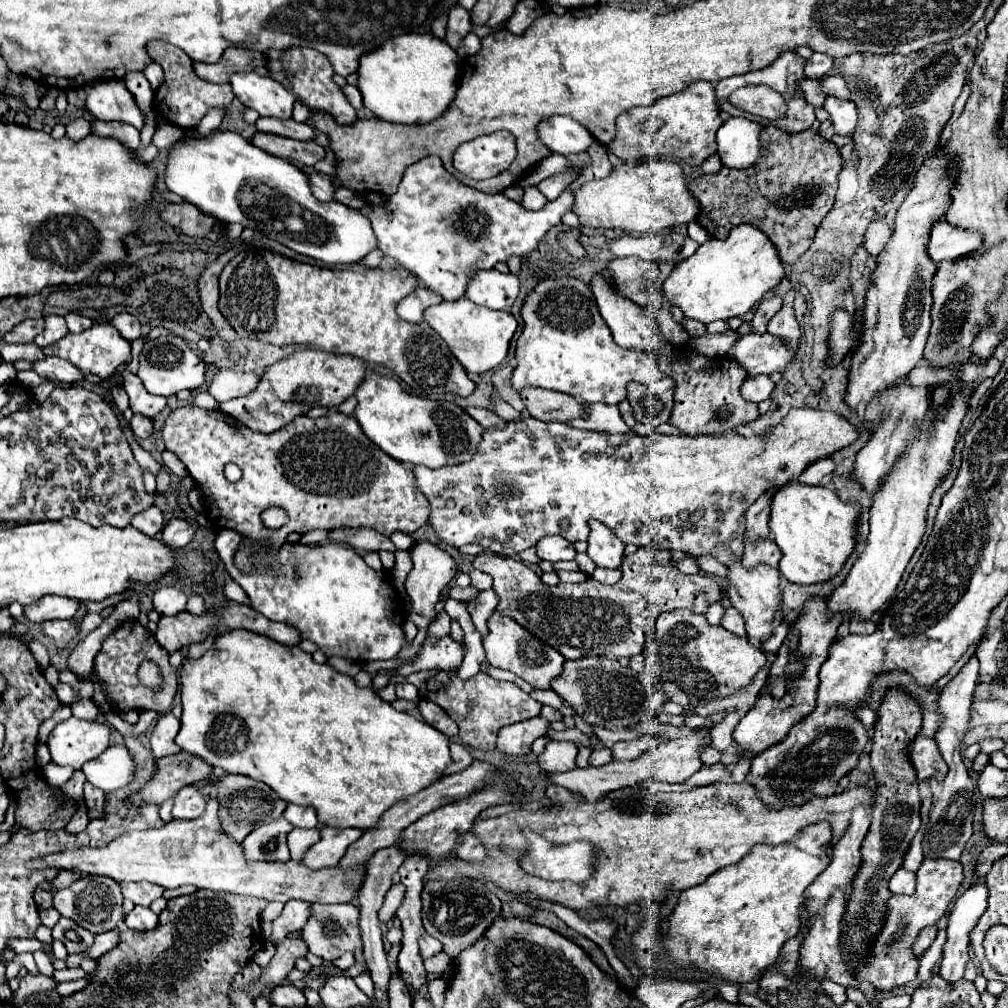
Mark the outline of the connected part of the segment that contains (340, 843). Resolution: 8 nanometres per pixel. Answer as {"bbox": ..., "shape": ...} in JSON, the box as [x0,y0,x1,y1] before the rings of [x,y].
{"bbox":[301,827,363,871],"shape":[[[323,827],[319,833],[321,833],[321,839],[313,847],[309,847],[301,859],[301,863],[313,871],[335,867],[339,859],[345,855],[347,847],[363,835],[359,829],[337,831],[335,827]]]}

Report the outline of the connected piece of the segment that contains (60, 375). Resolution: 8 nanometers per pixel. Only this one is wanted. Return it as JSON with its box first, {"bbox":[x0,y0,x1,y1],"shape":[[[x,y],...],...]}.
{"bbox":[33,357,83,385],"shape":[[[45,357],[45,359],[39,359],[33,363],[33,371],[37,375],[41,375],[43,379],[51,379],[51,381],[69,381],[71,385],[81,381],[83,379],[83,373],[67,363],[65,359],[59,359],[59,357]]]}

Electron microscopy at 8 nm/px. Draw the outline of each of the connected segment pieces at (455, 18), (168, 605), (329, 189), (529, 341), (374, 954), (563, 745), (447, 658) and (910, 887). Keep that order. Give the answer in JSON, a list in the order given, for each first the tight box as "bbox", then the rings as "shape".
[{"bbox":[447,7,471,49],"shape":[[[453,7],[449,11],[449,23],[447,23],[447,43],[453,49],[459,49],[465,35],[471,33],[471,15],[463,7]]]},{"bbox":[153,587,187,615],"shape":[[[161,587],[153,597],[153,605],[159,615],[175,615],[187,609],[187,595],[175,587]]]},{"bbox":[303,167,335,201],"shape":[[[303,167],[311,179],[311,189],[313,189],[313,195],[319,199],[319,201],[335,201],[335,187],[331,185],[331,179],[329,175],[317,171],[317,169],[307,169]]]},{"bbox":[511,277,663,405],"shape":[[[563,277],[563,279],[547,279],[541,281],[527,297],[521,317],[525,321],[523,333],[517,339],[517,367],[511,375],[511,387],[521,391],[525,387],[541,387],[553,389],[567,395],[573,395],[585,403],[605,403],[605,405],[619,405],[627,397],[627,383],[637,381],[643,385],[651,385],[663,377],[659,371],[657,359],[653,355],[643,355],[643,351],[623,351],[615,341],[613,335],[599,315],[595,297],[591,287],[579,279]]]},{"bbox":[359,847,403,987],"shape":[[[393,847],[389,849],[383,849],[379,851],[373,859],[373,863],[367,863],[367,877],[365,877],[365,883],[363,887],[359,889],[359,909],[361,909],[361,935],[363,935],[363,955],[369,963],[369,969],[371,969],[371,977],[375,981],[375,985],[379,987],[385,987],[389,985],[389,965],[387,965],[387,959],[385,959],[385,949],[383,949],[383,941],[381,941],[381,929],[379,929],[379,919],[377,919],[377,913],[383,905],[383,899],[385,899],[385,893],[389,891],[389,887],[393,885],[391,883],[391,875],[397,873],[399,865],[403,863],[403,855]]]},{"bbox":[539,741,577,773],"shape":[[[551,741],[551,743],[547,743],[543,755],[539,755],[539,765],[547,773],[571,771],[577,767],[575,757],[577,757],[577,745],[575,743]]]},{"bbox":[395,637,465,677],"shape":[[[451,637],[427,639],[419,659],[415,663],[409,663],[409,665],[403,665],[403,667],[395,669],[395,673],[407,677],[407,675],[411,675],[415,671],[423,671],[423,669],[441,669],[441,671],[449,669],[449,671],[455,671],[455,669],[461,667],[463,655],[465,655],[463,645],[455,643]]]},{"bbox":[889,869,915,895],"shape":[[[897,869],[895,875],[889,879],[889,891],[891,893],[905,893],[905,895],[915,893],[915,873],[905,871],[905,869]]]}]

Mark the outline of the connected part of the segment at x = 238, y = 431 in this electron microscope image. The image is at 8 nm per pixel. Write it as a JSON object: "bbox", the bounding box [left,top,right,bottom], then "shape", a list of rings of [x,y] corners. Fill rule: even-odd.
{"bbox":[163,405,429,573],"shape":[[[185,405],[169,413],[163,425],[163,443],[167,451],[175,453],[183,461],[189,475],[195,479],[195,485],[201,491],[205,503],[203,513],[209,517],[211,525],[217,529],[231,529],[241,533],[243,543],[235,553],[235,565],[243,573],[257,571],[255,551],[259,547],[263,547],[267,553],[277,553],[287,535],[293,531],[305,535],[315,529],[333,531],[339,527],[367,527],[379,531],[385,537],[391,537],[395,531],[411,535],[429,519],[429,503],[415,487],[411,471],[399,461],[385,455],[381,449],[377,449],[377,445],[373,445],[363,435],[353,415],[349,417],[339,411],[331,411],[321,419],[309,419],[303,415],[291,421],[287,427],[271,435],[263,435],[243,427],[241,423],[217,409],[207,411],[195,405]],[[227,463],[237,463],[243,469],[241,481],[229,483],[225,479],[223,467]],[[269,507],[281,507],[287,513],[289,521],[281,529],[267,529],[263,525],[261,513]]]}

